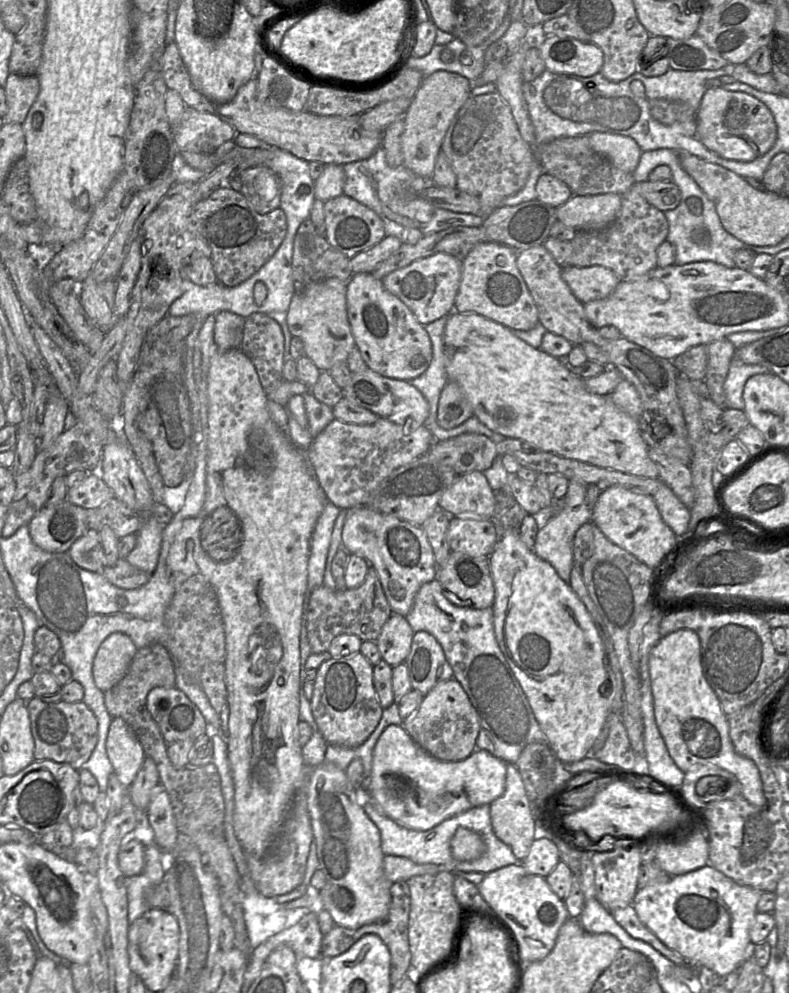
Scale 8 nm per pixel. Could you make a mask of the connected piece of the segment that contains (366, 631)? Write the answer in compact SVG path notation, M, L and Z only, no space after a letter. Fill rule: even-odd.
M370 565L364 581L356 588L338 590L322 584L308 594L304 612L311 652L327 652L332 640L341 634L355 635L361 641L375 641L392 613L377 571Z

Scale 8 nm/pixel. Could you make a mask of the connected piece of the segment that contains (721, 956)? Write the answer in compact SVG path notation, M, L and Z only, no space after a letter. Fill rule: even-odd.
M706 865L691 872L678 876L673 876L668 882L655 883L644 888L638 889L632 901L632 906L635 909L636 914L639 920L643 923L643 925L652 933L654 933L655 936L669 949L675 951L680 957L684 958L690 964L693 964L698 967L707 967L708 969L716 973L719 977L721 977L730 972L738 970L746 959L746 948L751 941L749 933L751 926L754 922L755 915L757 913L757 903L762 893L762 891L754 889L750 886L740 885L722 874L721 872L714 869L712 866Z

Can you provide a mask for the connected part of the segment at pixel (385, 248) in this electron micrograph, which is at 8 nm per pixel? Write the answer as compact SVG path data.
M385 236L373 247L350 258L349 264L352 273L371 273L381 262L398 250L402 243L403 241L398 237Z

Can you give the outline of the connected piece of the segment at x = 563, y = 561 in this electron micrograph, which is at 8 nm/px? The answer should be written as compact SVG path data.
M578 479L569 480L569 488L566 495L560 499L558 510L553 515L543 516L540 512L537 516L539 531L533 547L533 552L541 559L549 562L557 574L569 583L571 570L574 565L573 541L577 530L585 523L592 522L592 510L587 504L587 487L591 483Z

